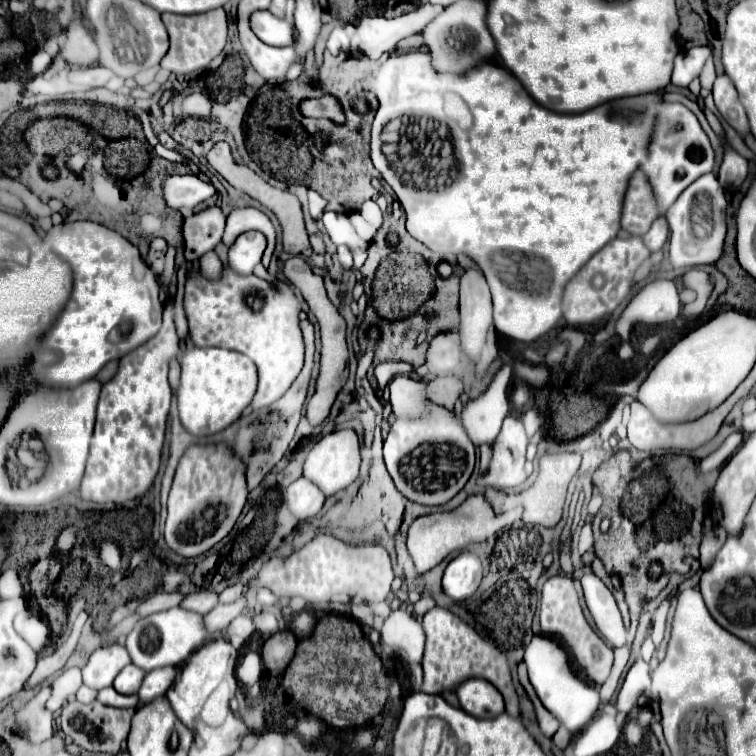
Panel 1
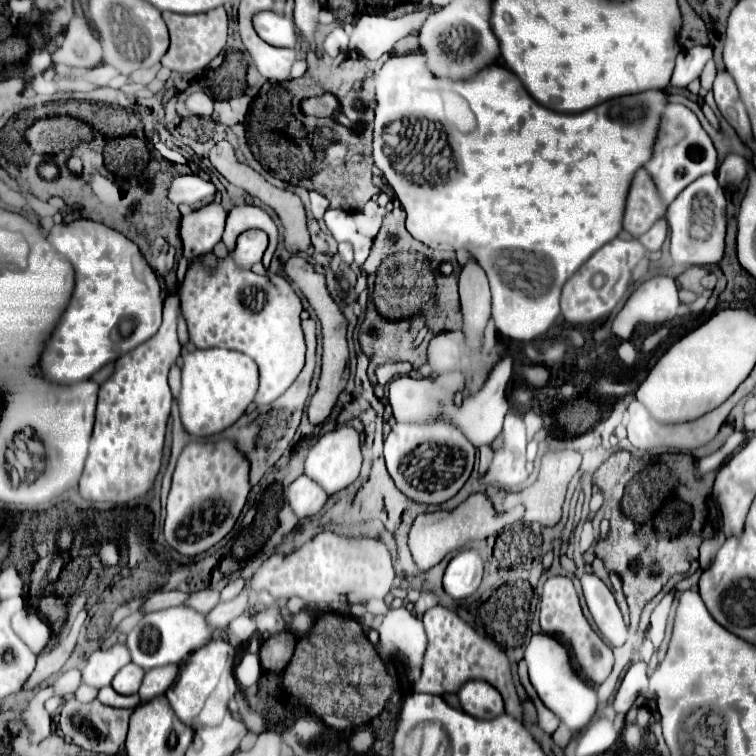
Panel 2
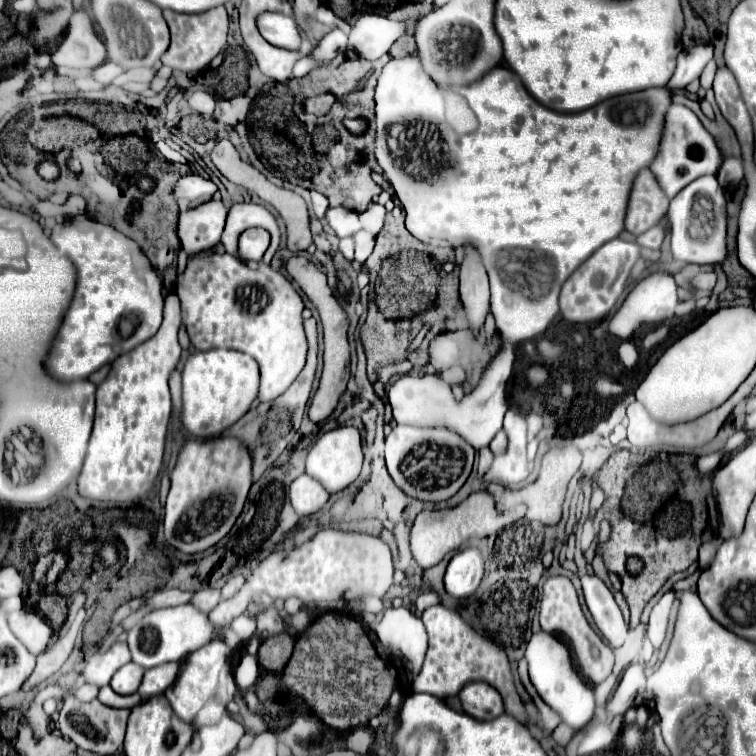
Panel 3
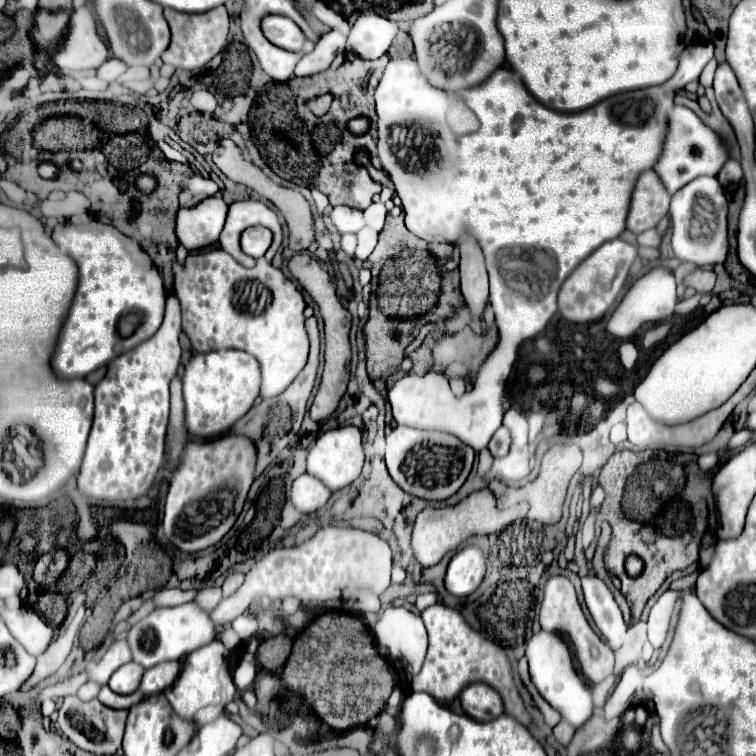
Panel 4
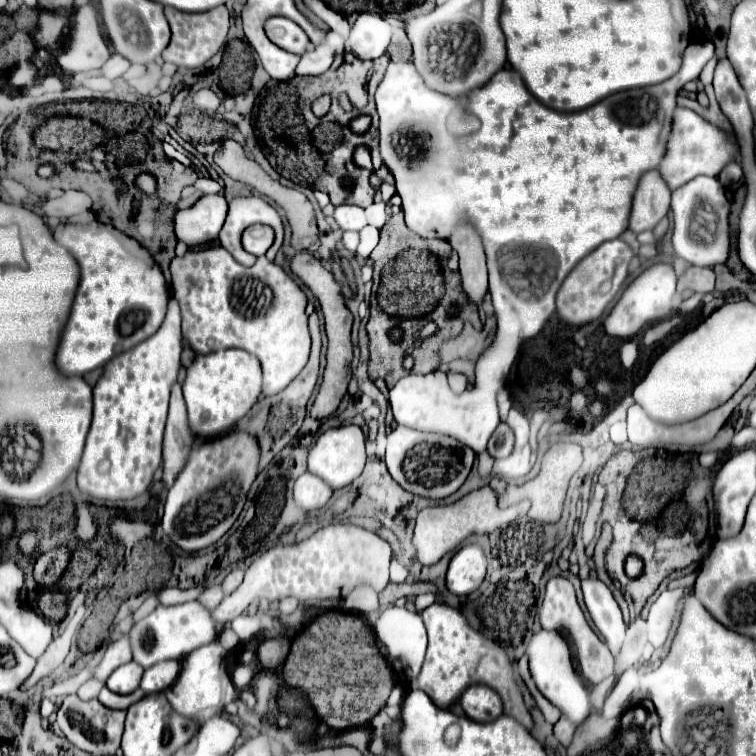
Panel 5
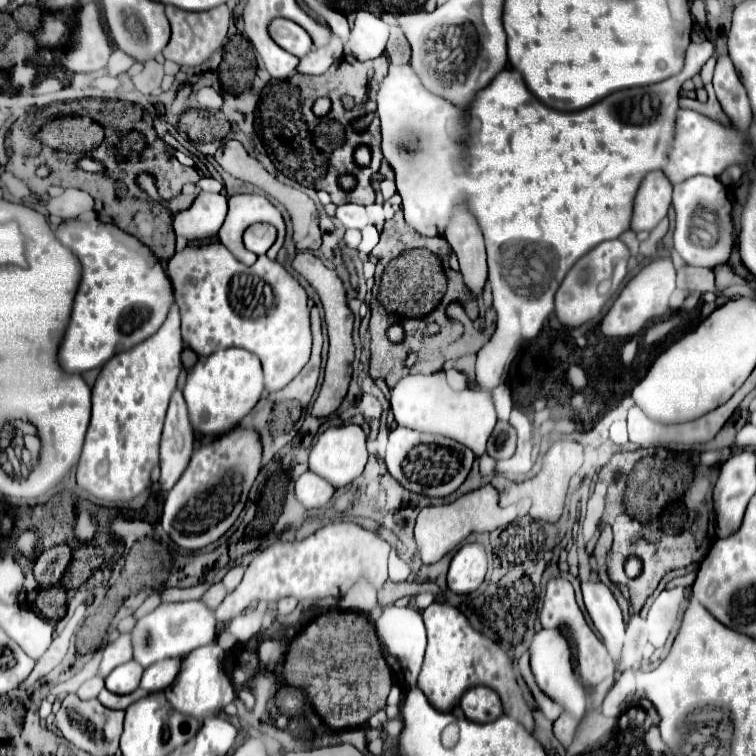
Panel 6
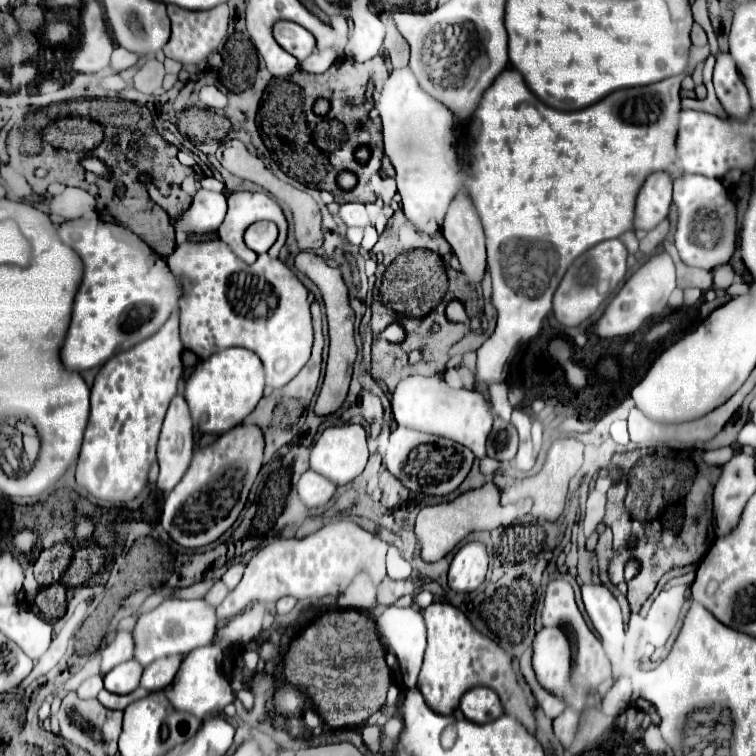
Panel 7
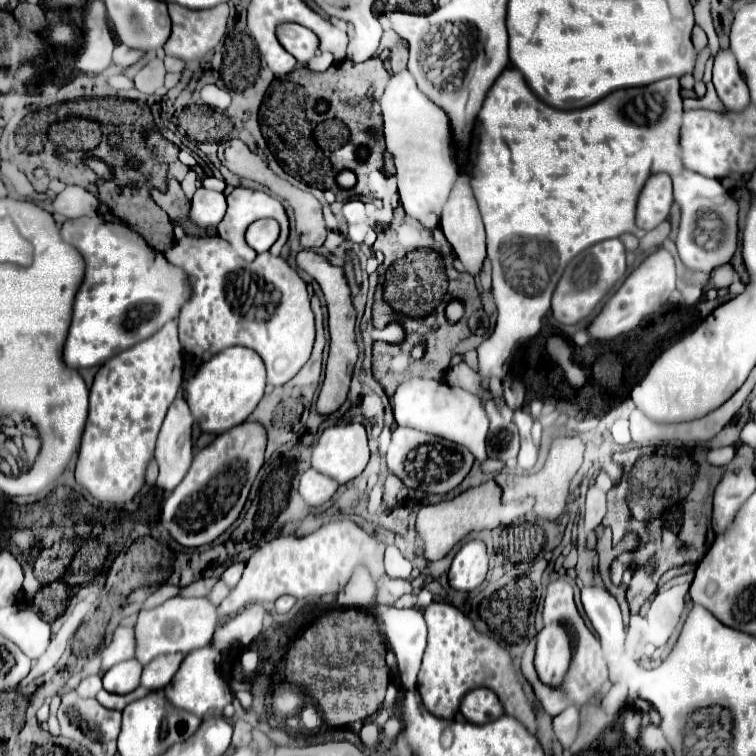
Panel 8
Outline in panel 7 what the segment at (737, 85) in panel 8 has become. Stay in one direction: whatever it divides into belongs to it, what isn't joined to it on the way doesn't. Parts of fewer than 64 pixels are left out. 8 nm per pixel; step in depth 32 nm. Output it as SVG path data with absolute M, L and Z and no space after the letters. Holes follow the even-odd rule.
M720 52L716 56L714 88L716 88L718 100L722 102L724 110L730 116L744 118L750 112L750 96L736 70L736 62L730 56L730 52Z

